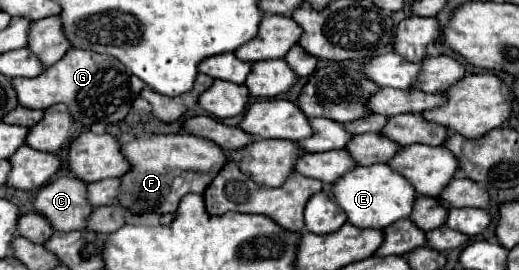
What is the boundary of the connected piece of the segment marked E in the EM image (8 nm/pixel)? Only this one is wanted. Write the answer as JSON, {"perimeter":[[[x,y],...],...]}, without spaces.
{"perimeter":[[[373,164],[373,166],[359,166],[355,172],[347,172],[329,188],[331,198],[343,212],[347,220],[357,228],[385,228],[401,218],[407,218],[413,210],[413,202],[417,198],[415,188],[387,164]]]}

